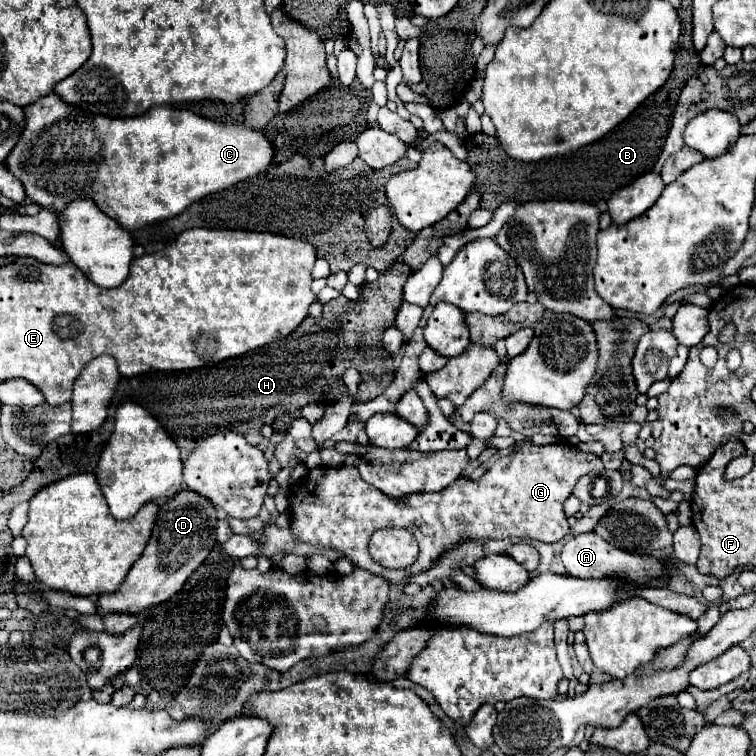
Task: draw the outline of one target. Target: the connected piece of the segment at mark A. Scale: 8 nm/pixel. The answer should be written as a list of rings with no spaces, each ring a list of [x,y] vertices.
[[[594,532],[570,538],[562,550],[562,562],[564,562],[566,574],[572,578],[624,576],[628,580],[640,580],[640,582],[646,582],[648,578],[656,578],[662,570],[662,564],[664,564],[662,560],[656,560],[652,556],[638,556],[638,554],[624,552],[620,548],[614,548],[612,544],[608,544],[604,538],[596,536]]]

